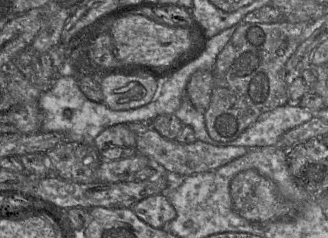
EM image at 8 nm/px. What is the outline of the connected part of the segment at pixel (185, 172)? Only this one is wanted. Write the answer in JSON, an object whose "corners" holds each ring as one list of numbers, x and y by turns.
{"corners":[[132,122,132,123,121,123,128,124,129,129,136,135,136,150,138,153,148,157,157,168,164,170,165,172,174,172,181,176,190,176,202,172,215,171,221,166,243,156,248,152,246,147,242,146,215,146,205,143,200,140,196,140,190,144,181,144,175,140,169,140,163,137,159,132,157,132,152,126,151,122]]}

